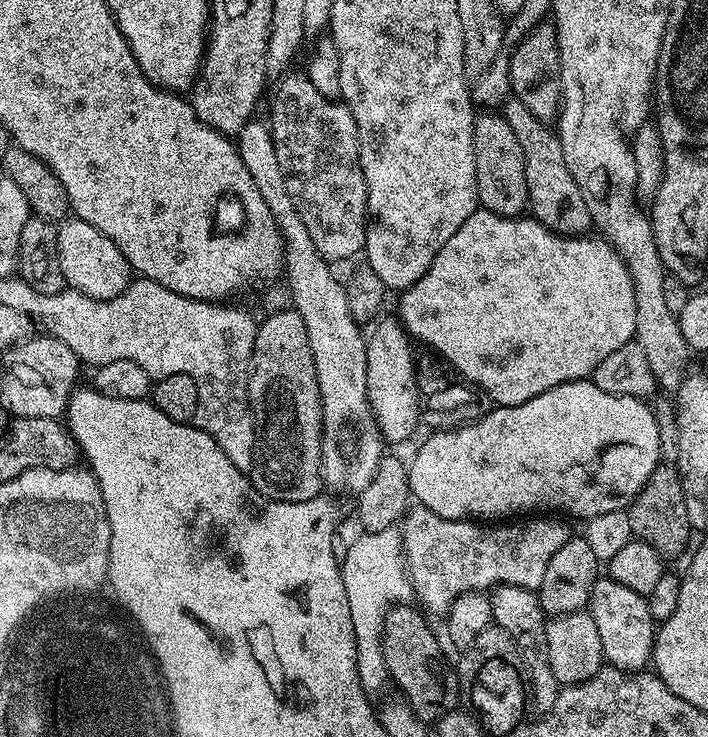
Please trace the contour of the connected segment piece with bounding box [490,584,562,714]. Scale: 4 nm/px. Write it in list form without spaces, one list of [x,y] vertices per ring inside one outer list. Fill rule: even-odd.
[[[497,584],[491,589],[490,599],[492,602],[492,624],[508,631],[513,636],[514,642],[520,648],[520,653],[524,657],[527,664],[528,675],[530,677],[530,704],[533,709],[537,708],[537,713],[543,714],[549,712],[554,706],[554,702],[558,698],[561,690],[561,682],[558,678],[554,678],[554,670],[550,670],[550,662],[546,654],[546,613],[544,607],[540,605],[540,597],[533,589],[523,588],[522,586],[514,586],[513,584]]]

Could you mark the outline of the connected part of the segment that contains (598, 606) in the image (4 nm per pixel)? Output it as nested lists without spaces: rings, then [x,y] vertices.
[[[600,578],[592,591],[590,611],[602,638],[604,659],[611,667],[624,672],[642,672],[651,665],[658,624],[652,619],[645,597],[630,590],[630,586],[622,586],[622,582]]]

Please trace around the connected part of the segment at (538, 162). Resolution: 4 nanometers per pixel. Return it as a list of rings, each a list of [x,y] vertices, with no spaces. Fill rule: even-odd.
[[[515,98],[503,105],[502,115],[506,122],[510,122],[510,130],[518,134],[518,146],[522,146],[531,215],[539,224],[545,224],[559,236],[585,235],[593,227],[592,215],[586,206],[586,198],[582,198],[582,190],[578,190],[578,182],[574,182],[566,166],[566,154],[562,154],[559,135],[553,129],[551,132],[548,129],[551,127],[545,121],[534,118],[534,114],[530,114],[530,110],[526,110],[526,106],[522,106],[522,102]]]

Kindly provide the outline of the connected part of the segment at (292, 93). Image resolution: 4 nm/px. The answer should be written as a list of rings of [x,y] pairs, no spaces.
[[[289,70],[279,77],[277,84],[280,85],[276,88],[276,101],[272,104],[270,119],[272,141],[278,150],[278,162],[286,178],[286,190],[290,190],[294,210],[298,210],[298,218],[302,218],[321,258],[337,262],[348,260],[351,256],[359,257],[368,233],[368,191],[360,165],[358,126],[354,122],[354,114],[339,99],[331,100],[326,98],[326,94],[318,94],[310,78],[303,71],[296,71]]]

